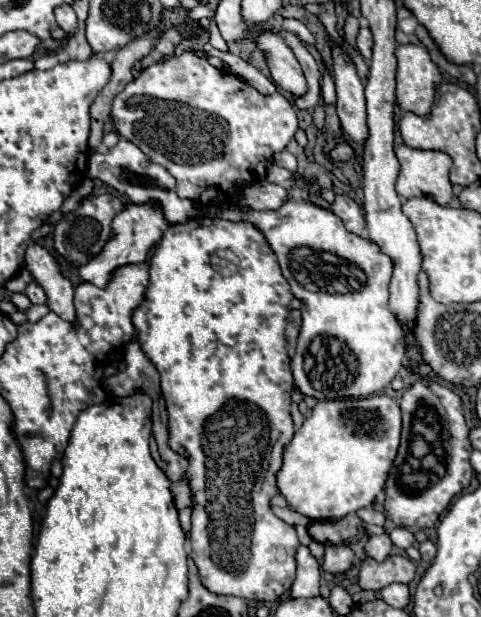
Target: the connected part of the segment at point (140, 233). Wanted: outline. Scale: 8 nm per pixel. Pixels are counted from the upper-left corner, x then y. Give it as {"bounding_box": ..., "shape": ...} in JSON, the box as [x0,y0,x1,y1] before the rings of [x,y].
{"bounding_box":[78,200,170,288],"shape":[[[148,200],[146,204],[134,204],[134,202],[124,204],[124,208],[112,220],[110,240],[104,244],[102,252],[98,252],[98,256],[94,256],[94,260],[90,260],[90,264],[80,266],[80,270],[78,270],[80,278],[104,288],[106,282],[110,280],[110,274],[114,268],[124,266],[124,264],[144,262],[168,226],[170,226],[170,222],[162,216],[162,206],[158,200]]]}

